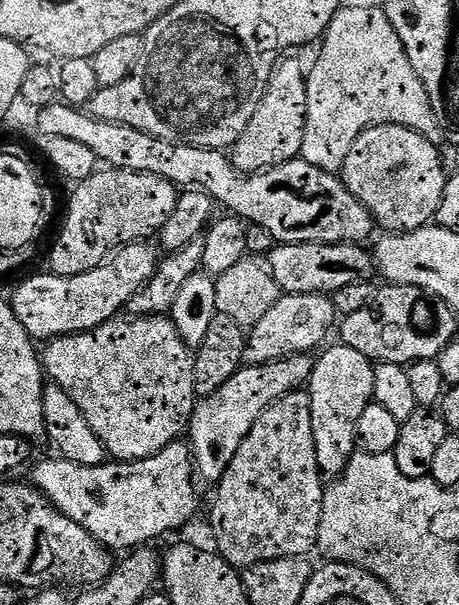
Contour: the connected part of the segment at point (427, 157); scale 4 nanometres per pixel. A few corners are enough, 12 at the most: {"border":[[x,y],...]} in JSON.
{"border":[[414,129],[358,135],[339,179],[385,230],[408,230],[443,187]]}

